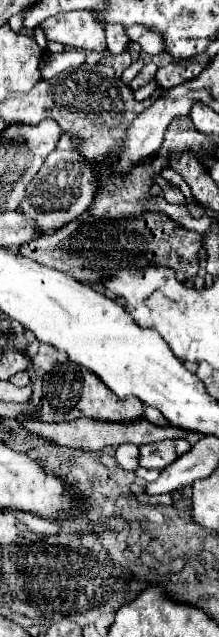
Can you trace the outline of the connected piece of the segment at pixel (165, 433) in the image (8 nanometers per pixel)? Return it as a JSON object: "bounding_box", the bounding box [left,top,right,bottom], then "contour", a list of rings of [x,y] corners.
{"bounding_box":[21,419,185,451],"contour":[[[75,419],[75,421],[67,421],[67,423],[39,423],[39,421],[21,421],[21,427],[25,427],[29,433],[51,441],[59,447],[69,447],[69,449],[81,449],[81,451],[99,451],[103,447],[117,447],[123,443],[135,443],[135,445],[143,445],[143,443],[157,443],[163,439],[179,439],[185,437],[185,431],[177,429],[177,427],[157,427],[151,425],[147,419],[139,419],[133,423],[109,423],[109,421],[93,421],[93,419]]]}

